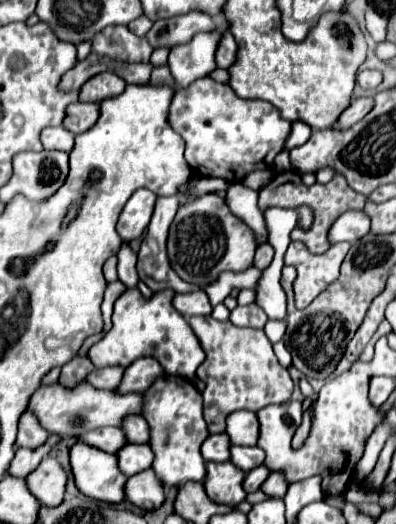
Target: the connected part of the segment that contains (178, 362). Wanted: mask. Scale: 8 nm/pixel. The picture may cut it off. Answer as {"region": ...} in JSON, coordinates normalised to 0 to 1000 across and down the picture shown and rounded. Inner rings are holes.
{"region":[[[318,552],[288,578],[283,628],[268,635],[258,651],[227,662],[222,681],[237,700],[278,700],[278,697],[333,697],[348,681],[389,681],[409,697],[424,716],[455,716],[470,723],[490,723],[500,697],[515,689],[515,670],[505,662],[500,643],[434,582],[439,555],[414,552],[389,559],[379,571],[359,567],[359,559],[338,552]]]}

